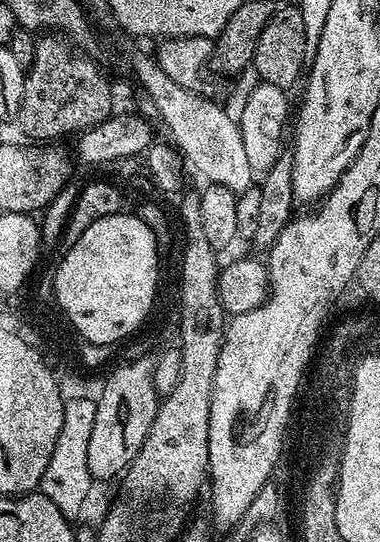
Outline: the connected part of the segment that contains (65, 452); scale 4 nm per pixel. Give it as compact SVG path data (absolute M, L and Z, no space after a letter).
M71 398L65 401L64 422L40 483L41 493L48 496L60 508L62 514L71 520L77 519L76 516L81 512L90 494L90 488L94 485L94 479L88 472L87 444L96 416L95 404L96 400L93 398Z

